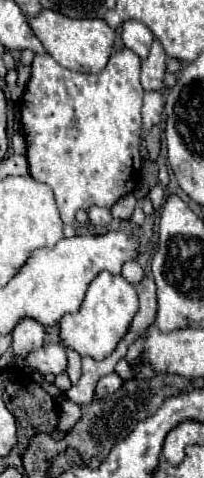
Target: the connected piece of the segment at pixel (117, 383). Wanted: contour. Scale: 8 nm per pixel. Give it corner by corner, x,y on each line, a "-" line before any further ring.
112,372
108,376
102,376
96,386
96,398
108,398
112,392
116,392
122,386
122,380

